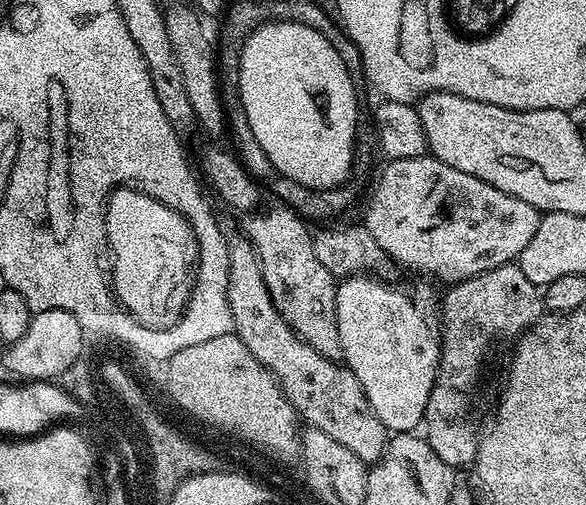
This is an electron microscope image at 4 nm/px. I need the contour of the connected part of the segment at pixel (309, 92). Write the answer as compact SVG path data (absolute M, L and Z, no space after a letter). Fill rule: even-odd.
M267 20L249 32L244 44L239 46L238 60L244 121L269 163L277 169L275 172L311 189L343 186L354 173L358 94L346 71L346 63L342 63L326 35L297 21Z

